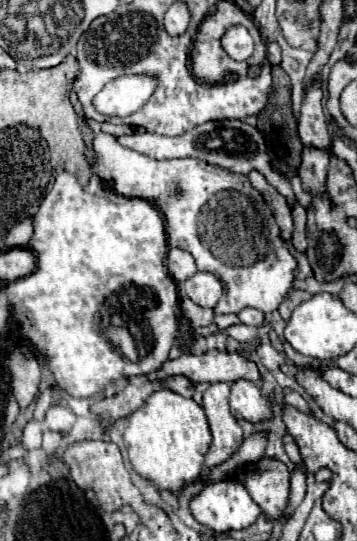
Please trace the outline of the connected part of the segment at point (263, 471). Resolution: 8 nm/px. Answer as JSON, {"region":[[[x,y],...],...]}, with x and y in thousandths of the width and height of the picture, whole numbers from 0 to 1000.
{"region":[[[734,847],[711,858],[689,858],[661,869],[661,891],[672,891],[706,924],[728,935],[734,950],[773,965],[796,954],[812,913],[812,872],[796,854],[773,847]]]}

